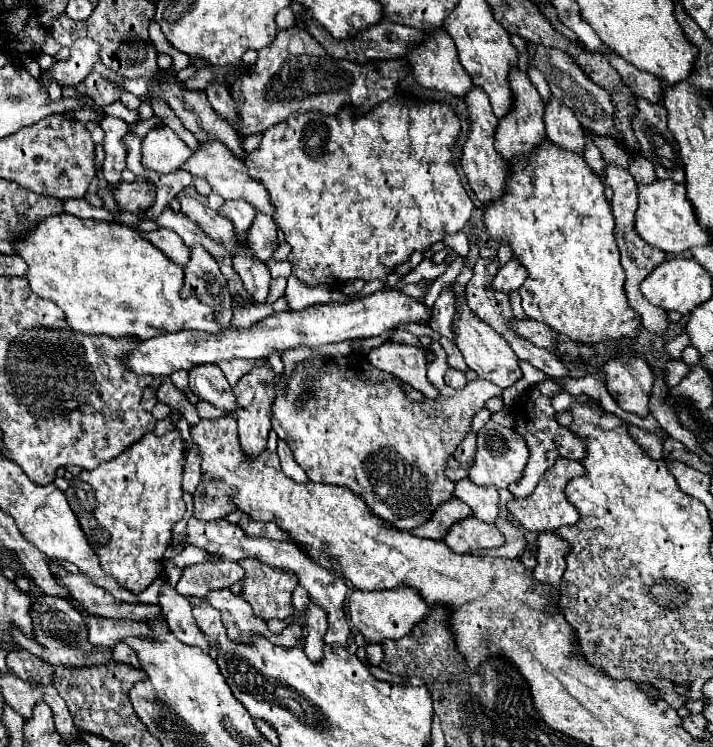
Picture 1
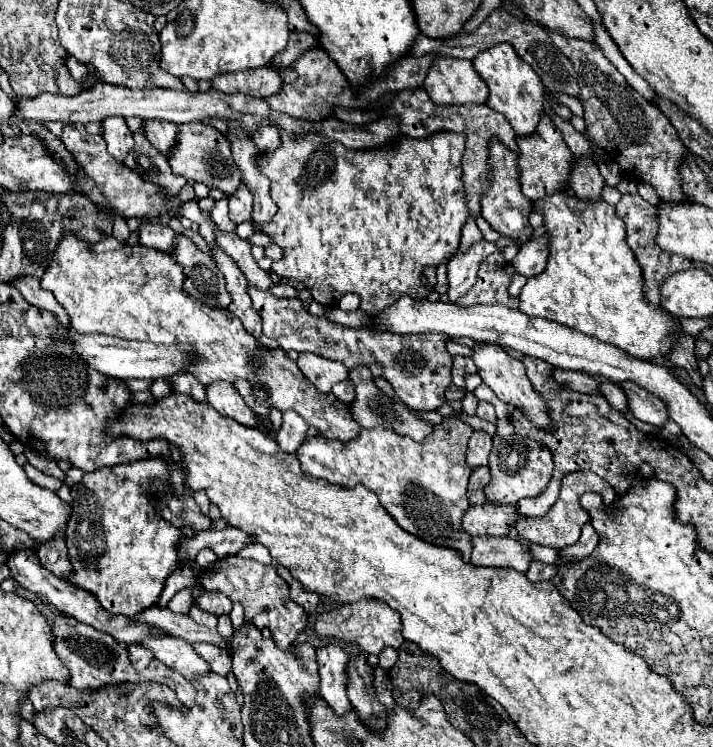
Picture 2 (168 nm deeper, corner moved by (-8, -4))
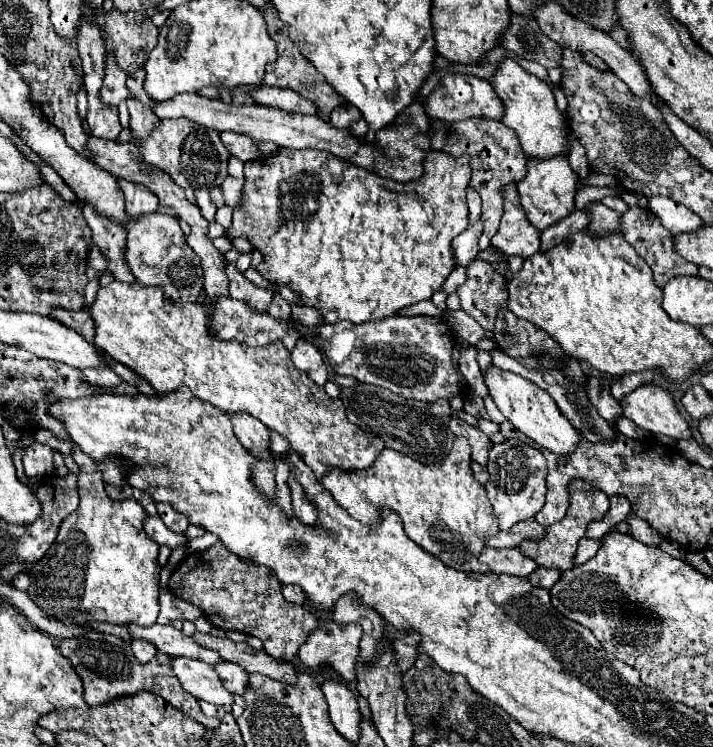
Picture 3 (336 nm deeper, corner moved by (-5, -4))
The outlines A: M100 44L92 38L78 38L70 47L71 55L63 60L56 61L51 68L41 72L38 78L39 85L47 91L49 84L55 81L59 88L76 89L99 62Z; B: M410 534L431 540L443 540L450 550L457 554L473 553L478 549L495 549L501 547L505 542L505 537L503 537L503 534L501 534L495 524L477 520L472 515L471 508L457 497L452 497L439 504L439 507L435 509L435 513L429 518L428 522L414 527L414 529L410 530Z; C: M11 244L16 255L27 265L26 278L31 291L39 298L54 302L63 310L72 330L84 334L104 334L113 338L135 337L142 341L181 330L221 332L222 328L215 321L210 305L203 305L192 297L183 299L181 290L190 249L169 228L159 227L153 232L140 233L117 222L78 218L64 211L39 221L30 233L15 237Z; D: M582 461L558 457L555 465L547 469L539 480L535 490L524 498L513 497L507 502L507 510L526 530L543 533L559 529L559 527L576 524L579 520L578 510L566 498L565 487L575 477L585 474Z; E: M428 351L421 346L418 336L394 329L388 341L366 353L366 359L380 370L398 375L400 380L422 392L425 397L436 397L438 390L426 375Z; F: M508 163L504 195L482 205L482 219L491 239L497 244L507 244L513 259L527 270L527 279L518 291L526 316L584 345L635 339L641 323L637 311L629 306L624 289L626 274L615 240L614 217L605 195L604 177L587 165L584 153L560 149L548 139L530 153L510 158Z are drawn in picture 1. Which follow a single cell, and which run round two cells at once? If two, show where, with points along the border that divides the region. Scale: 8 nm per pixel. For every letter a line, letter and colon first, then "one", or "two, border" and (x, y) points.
A: one
B: two, border (471, 516), (455, 521), (442, 539)
C: two, border (142, 233), (141, 235), (145, 239), (184, 268)
D: one
E: two, border (389, 340), (405, 343), (421, 347)
F: one

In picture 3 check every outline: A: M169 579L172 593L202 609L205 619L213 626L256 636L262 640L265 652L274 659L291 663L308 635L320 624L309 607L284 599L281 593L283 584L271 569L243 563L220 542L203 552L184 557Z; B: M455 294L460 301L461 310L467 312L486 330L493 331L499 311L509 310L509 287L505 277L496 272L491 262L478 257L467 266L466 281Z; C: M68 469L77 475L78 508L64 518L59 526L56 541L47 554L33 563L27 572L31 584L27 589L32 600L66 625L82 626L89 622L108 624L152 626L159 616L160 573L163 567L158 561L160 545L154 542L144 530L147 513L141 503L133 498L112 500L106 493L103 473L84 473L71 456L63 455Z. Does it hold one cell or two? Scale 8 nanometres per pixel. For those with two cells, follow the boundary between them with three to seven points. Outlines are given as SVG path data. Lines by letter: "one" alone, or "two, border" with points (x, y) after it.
A: one
B: one
C: one

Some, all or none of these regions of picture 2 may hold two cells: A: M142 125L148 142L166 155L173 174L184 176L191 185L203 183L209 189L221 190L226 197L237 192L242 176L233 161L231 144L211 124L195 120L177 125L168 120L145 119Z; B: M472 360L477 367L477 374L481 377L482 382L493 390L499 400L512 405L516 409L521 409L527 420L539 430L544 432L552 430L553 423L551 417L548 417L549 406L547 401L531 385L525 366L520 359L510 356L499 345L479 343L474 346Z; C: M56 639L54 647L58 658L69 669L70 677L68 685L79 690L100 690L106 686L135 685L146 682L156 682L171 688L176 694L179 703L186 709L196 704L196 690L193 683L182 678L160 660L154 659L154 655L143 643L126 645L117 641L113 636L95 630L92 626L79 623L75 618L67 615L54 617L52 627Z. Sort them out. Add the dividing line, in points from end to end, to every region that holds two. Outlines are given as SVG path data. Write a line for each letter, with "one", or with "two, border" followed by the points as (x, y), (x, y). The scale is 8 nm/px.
A: two, border (178, 125), (176, 140), (169, 152), (165, 154)
B: one
C: two, border (128, 645), (128, 660), (137, 669), (143, 669), (153, 658)

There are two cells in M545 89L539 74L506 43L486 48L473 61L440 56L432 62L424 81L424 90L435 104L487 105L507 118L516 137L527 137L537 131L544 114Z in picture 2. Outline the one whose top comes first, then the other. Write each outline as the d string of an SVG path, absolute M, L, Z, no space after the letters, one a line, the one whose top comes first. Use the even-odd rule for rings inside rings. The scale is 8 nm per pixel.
M506 43L479 52L473 59L473 67L489 88L490 93L486 105L507 118L512 129L515 130L516 137L535 134L541 116L544 114L543 104L545 104L546 86L543 85L539 74L527 65L527 62L518 58L513 46Z
M442 56L429 67L424 90L442 106L486 105L490 93L472 60Z

